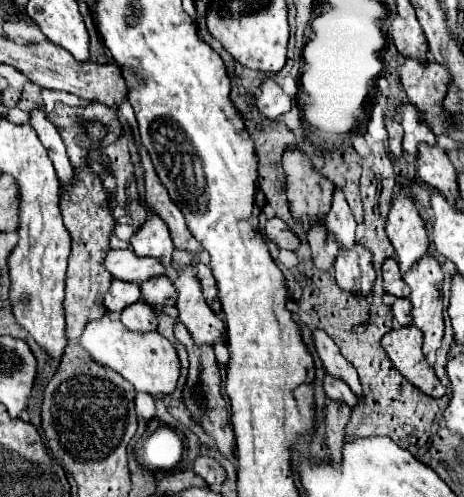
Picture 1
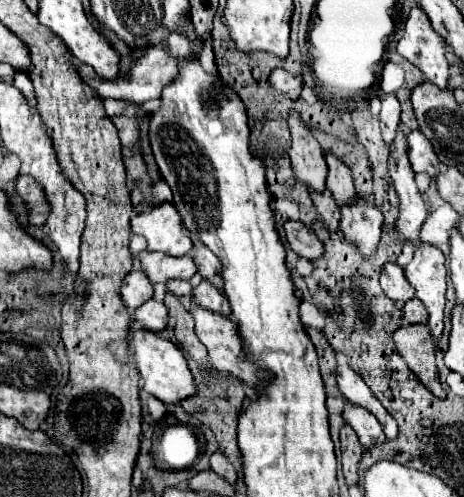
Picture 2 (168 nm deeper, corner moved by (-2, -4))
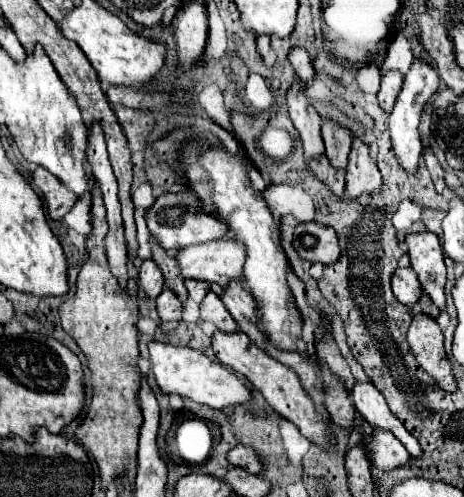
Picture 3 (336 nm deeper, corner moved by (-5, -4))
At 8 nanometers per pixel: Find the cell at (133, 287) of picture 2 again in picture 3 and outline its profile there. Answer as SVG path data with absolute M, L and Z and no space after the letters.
M153 259L143 261L141 271L139 271L139 283L141 283L143 291L149 297L159 297L161 295L165 279L163 279L163 273L161 273L161 269L157 267L157 263Z

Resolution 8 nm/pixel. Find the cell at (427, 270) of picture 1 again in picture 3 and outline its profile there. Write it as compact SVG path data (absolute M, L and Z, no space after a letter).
M431 231L409 233L407 235L411 267L417 273L423 291L433 299L439 309L445 309L445 263L439 237Z

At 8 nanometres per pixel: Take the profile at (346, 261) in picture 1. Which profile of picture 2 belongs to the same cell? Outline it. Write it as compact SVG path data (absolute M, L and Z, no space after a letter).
M356 203L356 207L342 207L340 235L356 247L362 257L370 257L380 243L382 213L364 203Z

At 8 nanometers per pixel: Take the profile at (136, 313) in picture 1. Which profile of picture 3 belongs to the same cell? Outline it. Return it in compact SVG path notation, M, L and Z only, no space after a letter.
M165 289L159 297L157 297L157 313L161 317L163 323L175 323L175 321L181 321L181 301L177 299L175 291L171 289Z

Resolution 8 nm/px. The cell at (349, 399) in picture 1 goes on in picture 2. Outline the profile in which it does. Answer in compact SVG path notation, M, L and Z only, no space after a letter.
M344 401L344 413L342 413L344 421L348 425L352 425L352 429L358 433L358 439L360 443L368 449L370 445L378 443L378 441L384 441L386 435L378 423L378 419L374 415L370 415L368 409L364 407L358 407L356 403L350 403L350 401Z

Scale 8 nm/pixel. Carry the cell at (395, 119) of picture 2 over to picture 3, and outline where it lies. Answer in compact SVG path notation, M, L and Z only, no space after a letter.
M387 71L385 75L381 75L381 89L379 89L377 97L385 111L393 109L393 103L395 103L397 91L401 89L401 83L403 83L403 75L399 71Z

